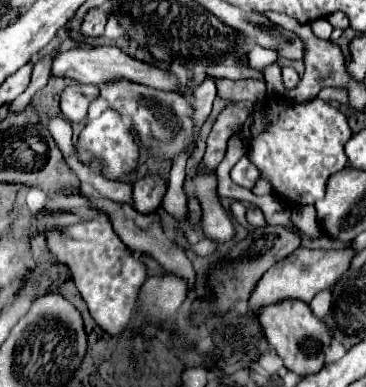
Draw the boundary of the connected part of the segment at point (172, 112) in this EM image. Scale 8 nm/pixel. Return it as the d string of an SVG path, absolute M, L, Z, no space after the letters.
M116 81L100 93L112 109L116 109L126 121L132 121L132 129L138 133L140 143L150 147L158 157L174 159L178 151L192 141L192 107L190 101L174 91L158 91L130 81Z

